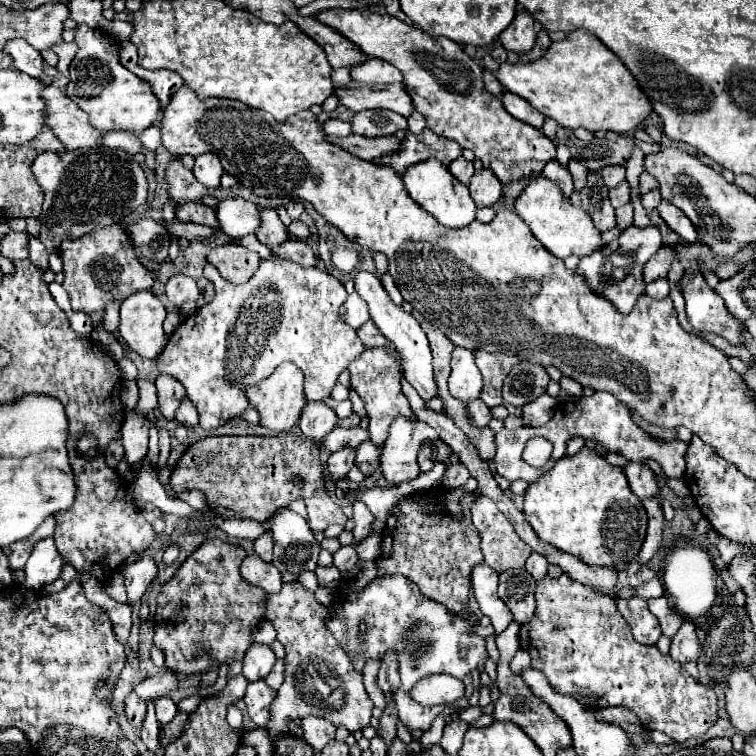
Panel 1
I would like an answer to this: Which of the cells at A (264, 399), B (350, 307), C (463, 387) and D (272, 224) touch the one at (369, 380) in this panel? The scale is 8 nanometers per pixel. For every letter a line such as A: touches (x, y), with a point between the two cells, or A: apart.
A: apart
B: apart
C: apart
D: apart

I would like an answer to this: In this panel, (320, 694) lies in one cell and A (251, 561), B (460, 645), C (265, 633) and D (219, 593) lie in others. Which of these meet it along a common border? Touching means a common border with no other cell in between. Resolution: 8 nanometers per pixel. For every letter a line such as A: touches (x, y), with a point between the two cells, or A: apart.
A: touches (276, 592)
B: touches (335, 637)
C: touches (273, 626)
D: touches (265, 607)

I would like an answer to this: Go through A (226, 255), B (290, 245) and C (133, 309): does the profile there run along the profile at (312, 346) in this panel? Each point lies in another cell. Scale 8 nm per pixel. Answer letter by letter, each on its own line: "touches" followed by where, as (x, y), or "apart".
A: touches (231, 281)
B: touches (294, 261)
C: touches (163, 349)

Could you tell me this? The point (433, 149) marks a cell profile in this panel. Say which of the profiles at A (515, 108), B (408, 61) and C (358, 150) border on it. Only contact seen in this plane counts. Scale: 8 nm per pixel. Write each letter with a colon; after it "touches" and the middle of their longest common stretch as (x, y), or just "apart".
A: apart
B: touches (445, 137)
C: touches (388, 153)

